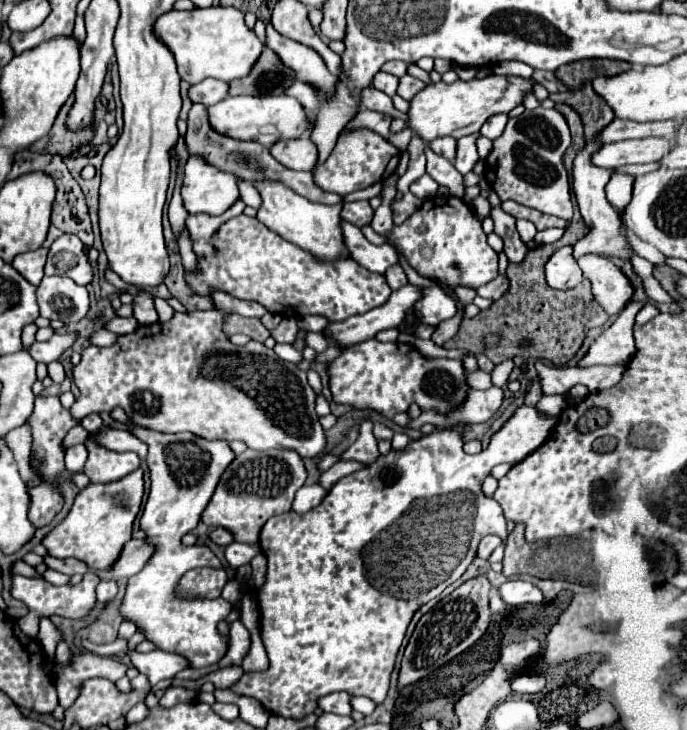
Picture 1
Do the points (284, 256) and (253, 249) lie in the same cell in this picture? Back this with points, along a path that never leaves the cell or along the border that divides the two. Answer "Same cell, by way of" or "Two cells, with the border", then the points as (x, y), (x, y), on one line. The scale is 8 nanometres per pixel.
Same cell, by way of (265, 257)

